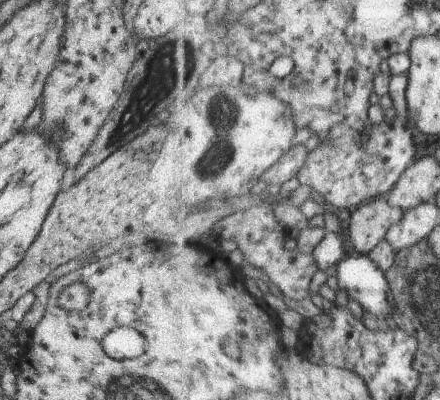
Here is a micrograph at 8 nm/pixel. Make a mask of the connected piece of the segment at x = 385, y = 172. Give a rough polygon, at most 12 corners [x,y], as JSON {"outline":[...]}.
{"outline":[[408,74],[396,119],[330,128],[298,179],[335,207],[386,197],[415,162]]}

